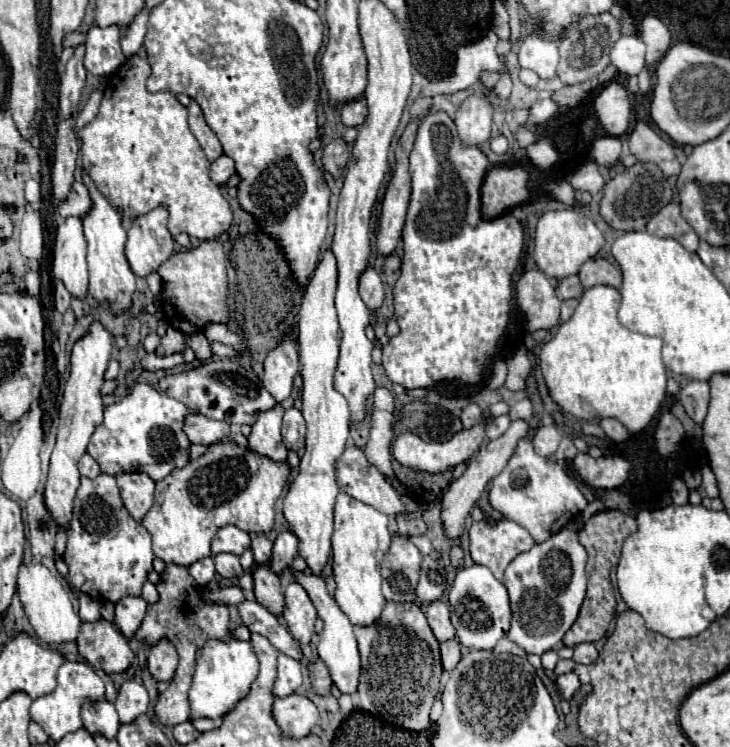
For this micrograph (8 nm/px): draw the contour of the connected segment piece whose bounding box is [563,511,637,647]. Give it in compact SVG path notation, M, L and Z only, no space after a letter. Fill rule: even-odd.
M599 511L599 513L591 515L591 519L588 519L580 530L579 539L589 555L589 561L587 561L589 581L587 581L587 597L581 605L579 617L563 637L563 643L567 647L575 647L585 641L597 641L607 633L607 627L615 615L615 605L617 605L609 573L611 573L611 567L617 565L617 561L619 561L621 545L623 545L625 537L635 531L637 531L637 521L629 515L625 515L623 511Z

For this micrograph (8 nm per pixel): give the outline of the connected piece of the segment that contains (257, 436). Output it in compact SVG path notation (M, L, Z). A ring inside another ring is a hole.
M275 405L273 409L267 411L259 411L255 423L251 425L251 435L247 437L249 449L253 449L259 455L267 455L269 459L285 461L287 449L281 441L281 417L283 417L281 405Z

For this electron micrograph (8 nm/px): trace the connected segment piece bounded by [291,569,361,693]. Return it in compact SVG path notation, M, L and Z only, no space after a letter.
M291 569L297 583L301 583L307 591L307 595L311 597L313 605L317 607L317 613L319 617L323 619L325 627L319 635L319 647L317 647L317 653L321 657L321 661L327 665L329 673L331 673L331 679L333 683L339 687L341 693L355 693L357 691L357 683L359 683L359 671L361 671L361 661L359 661L359 651L357 651L357 639L353 635L353 625L351 621L347 619L347 615L339 609L339 605L335 603L335 599L329 597L327 593L327 587L325 587L325 581L323 577L319 575L313 575L313 573L303 573L303 571L295 571Z

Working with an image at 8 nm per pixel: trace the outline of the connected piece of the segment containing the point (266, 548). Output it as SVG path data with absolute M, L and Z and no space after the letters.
M253 535L251 551L253 551L253 559L257 565L263 565L269 561L271 547L273 547L273 543L267 539L267 535Z

